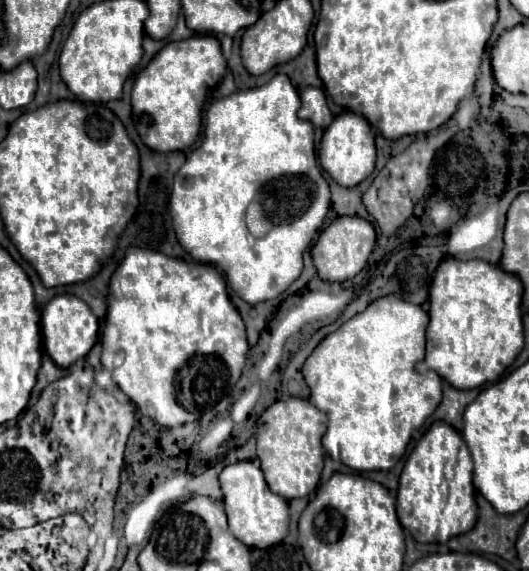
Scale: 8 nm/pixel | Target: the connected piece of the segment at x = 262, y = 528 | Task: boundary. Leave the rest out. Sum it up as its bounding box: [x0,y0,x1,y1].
[220,460,288,548]

